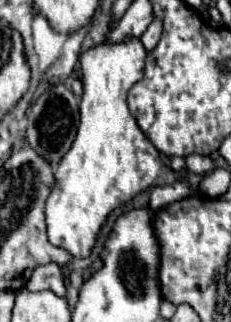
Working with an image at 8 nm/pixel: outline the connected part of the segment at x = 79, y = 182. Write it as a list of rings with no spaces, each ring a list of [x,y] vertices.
[[[132,38],[124,44],[100,44],[96,48],[86,50],[80,56],[82,64],[82,84],[84,84],[84,96],[80,100],[80,126],[78,134],[72,142],[72,148],[66,152],[66,156],[60,160],[54,176],[54,188],[46,202],[46,226],[48,226],[48,240],[70,252],[74,258],[86,258],[90,256],[98,232],[112,210],[126,204],[140,192],[144,192],[150,186],[166,186],[180,178],[184,178],[184,172],[174,172],[170,166],[162,164],[154,156],[160,156],[160,152],[154,148],[154,144],[144,136],[140,126],[136,124],[134,116],[128,110],[126,96],[128,90],[144,76],[144,60],[146,52],[138,38]]]

